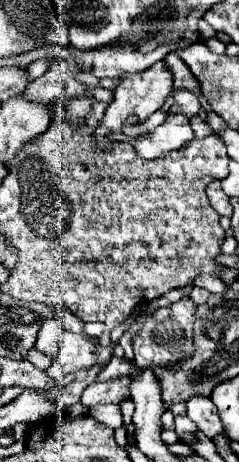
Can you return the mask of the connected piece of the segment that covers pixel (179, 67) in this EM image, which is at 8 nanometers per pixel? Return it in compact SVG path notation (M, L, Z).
M171 53L165 61L167 61L169 67L173 69L173 75L175 75L173 87L175 87L175 89L189 89L189 91L193 91L195 95L201 93L201 89L199 89L199 85L197 85L197 79L189 73L189 67L187 67L175 53Z

